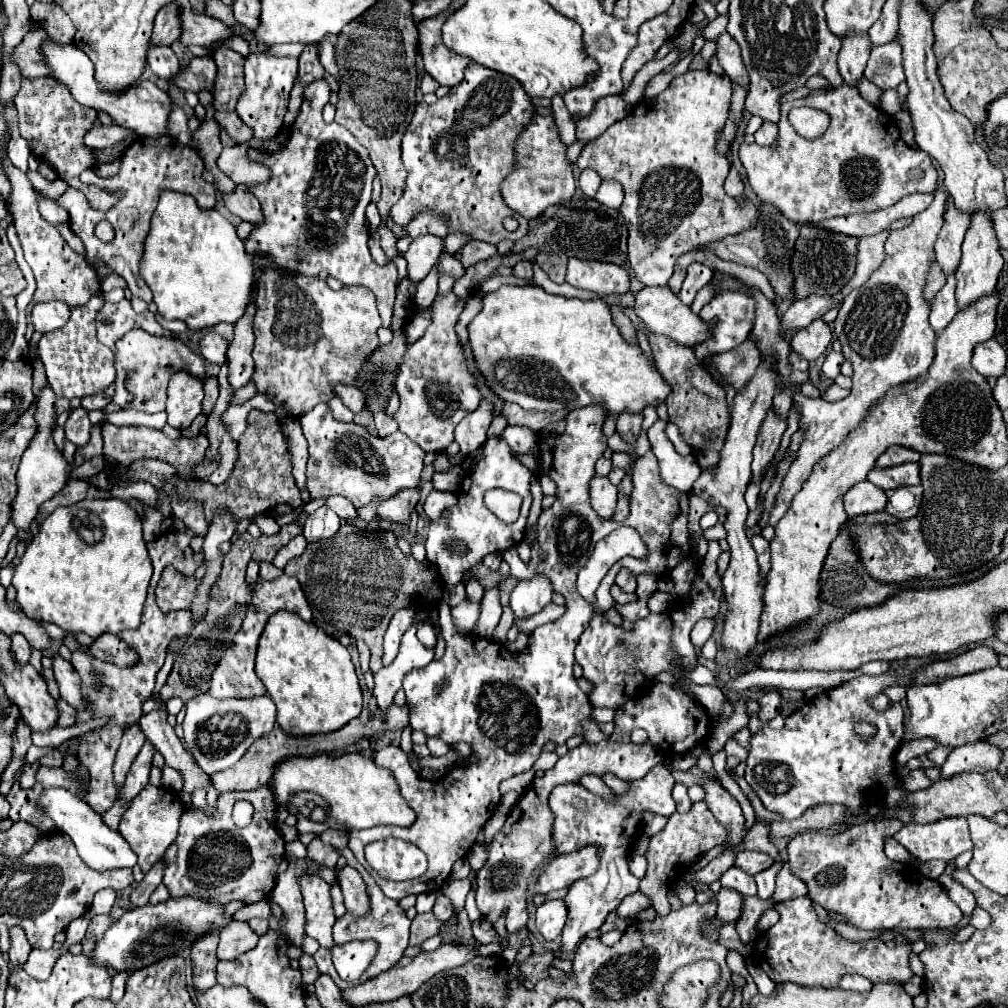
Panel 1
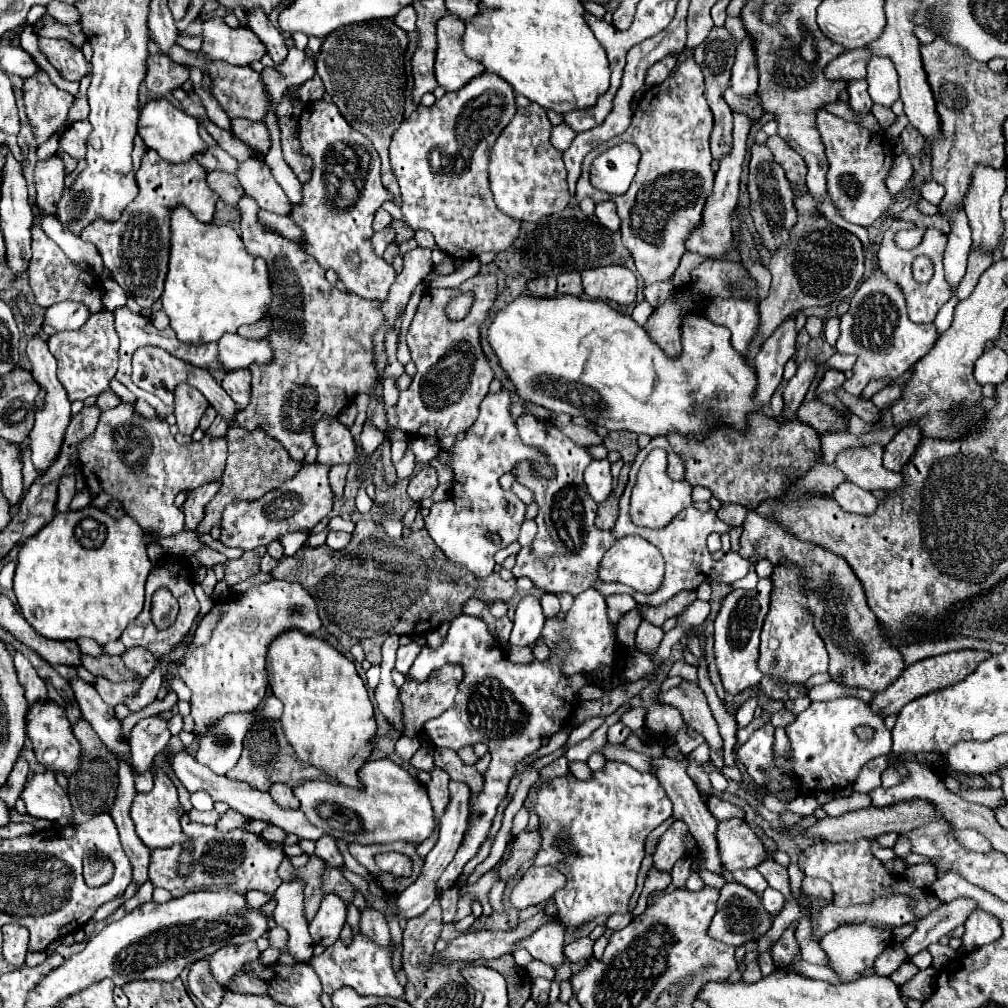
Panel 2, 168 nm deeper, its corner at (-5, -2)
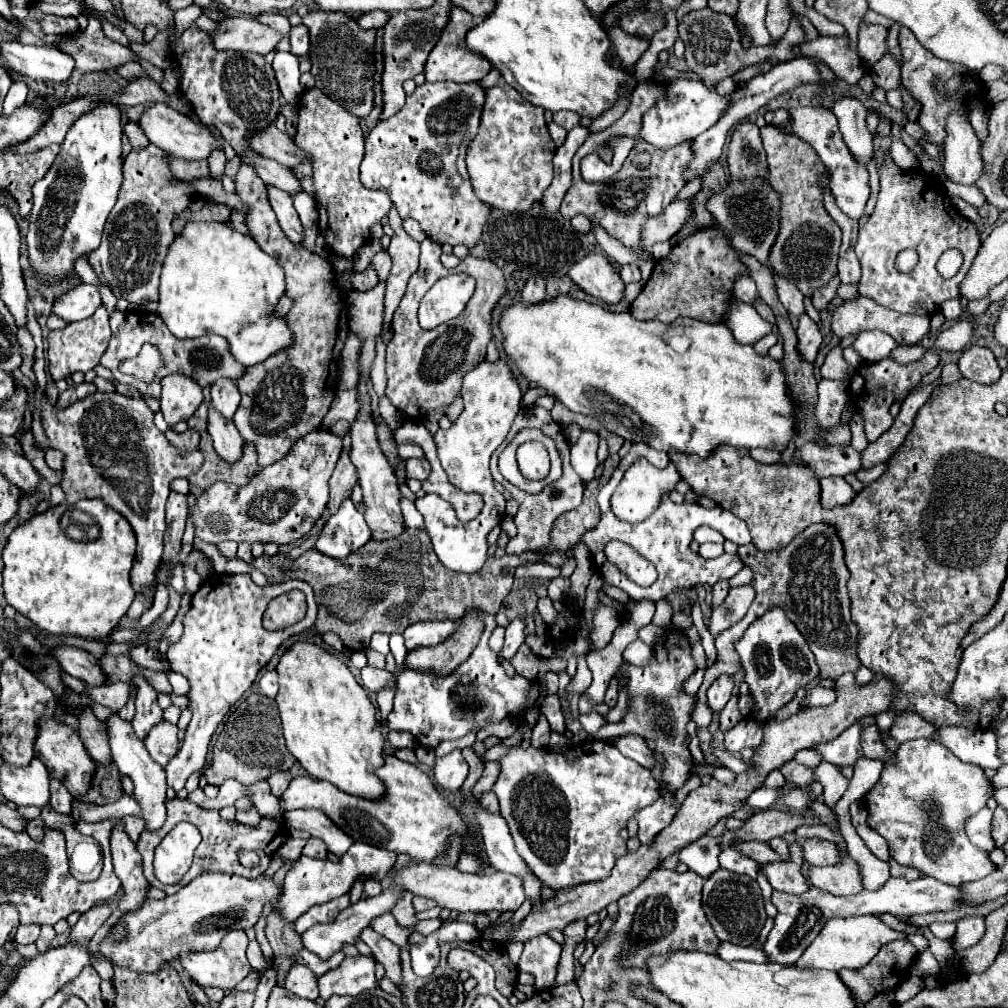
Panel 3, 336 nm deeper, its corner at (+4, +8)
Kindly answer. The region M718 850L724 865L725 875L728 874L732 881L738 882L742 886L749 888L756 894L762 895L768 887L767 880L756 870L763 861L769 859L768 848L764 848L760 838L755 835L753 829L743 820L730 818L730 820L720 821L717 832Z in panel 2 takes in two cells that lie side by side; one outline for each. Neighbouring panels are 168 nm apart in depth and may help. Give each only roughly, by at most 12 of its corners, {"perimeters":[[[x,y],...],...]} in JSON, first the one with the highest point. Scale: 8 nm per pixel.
{"perimeters":[[[741,819],[720,821],[716,836],[725,875],[770,857]],[[756,867],[733,870],[728,876],[759,895],[768,887]]]}

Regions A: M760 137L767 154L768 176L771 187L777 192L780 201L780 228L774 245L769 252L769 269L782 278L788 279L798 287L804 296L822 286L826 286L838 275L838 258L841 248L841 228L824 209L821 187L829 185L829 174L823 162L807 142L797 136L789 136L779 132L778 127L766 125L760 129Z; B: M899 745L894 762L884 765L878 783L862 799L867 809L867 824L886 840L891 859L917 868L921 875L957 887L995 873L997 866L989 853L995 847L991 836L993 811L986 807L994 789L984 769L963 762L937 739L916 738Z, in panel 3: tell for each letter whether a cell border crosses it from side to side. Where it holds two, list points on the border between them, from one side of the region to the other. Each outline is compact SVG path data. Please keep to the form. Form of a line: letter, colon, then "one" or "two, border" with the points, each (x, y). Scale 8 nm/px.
A: one
B: two, border (985, 807), (982, 807), (964, 821), (964, 831), (976, 846), (988, 851)

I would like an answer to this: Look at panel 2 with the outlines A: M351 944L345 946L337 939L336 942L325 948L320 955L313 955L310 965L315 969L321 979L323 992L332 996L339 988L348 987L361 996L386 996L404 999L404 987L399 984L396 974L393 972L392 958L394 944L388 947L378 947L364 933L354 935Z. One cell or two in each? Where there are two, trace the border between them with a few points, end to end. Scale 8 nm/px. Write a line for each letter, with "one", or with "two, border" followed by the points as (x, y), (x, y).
A: one

